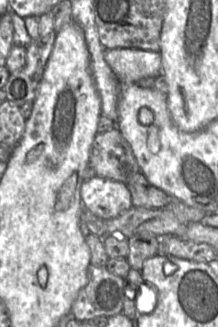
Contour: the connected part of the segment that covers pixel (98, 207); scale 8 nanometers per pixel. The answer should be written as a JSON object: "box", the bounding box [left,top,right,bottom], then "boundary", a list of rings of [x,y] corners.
{"box":[80,175,132,220],"boundary":[[[98,175],[83,181],[80,196],[82,203],[102,220],[117,217],[132,206],[127,184]]]}

